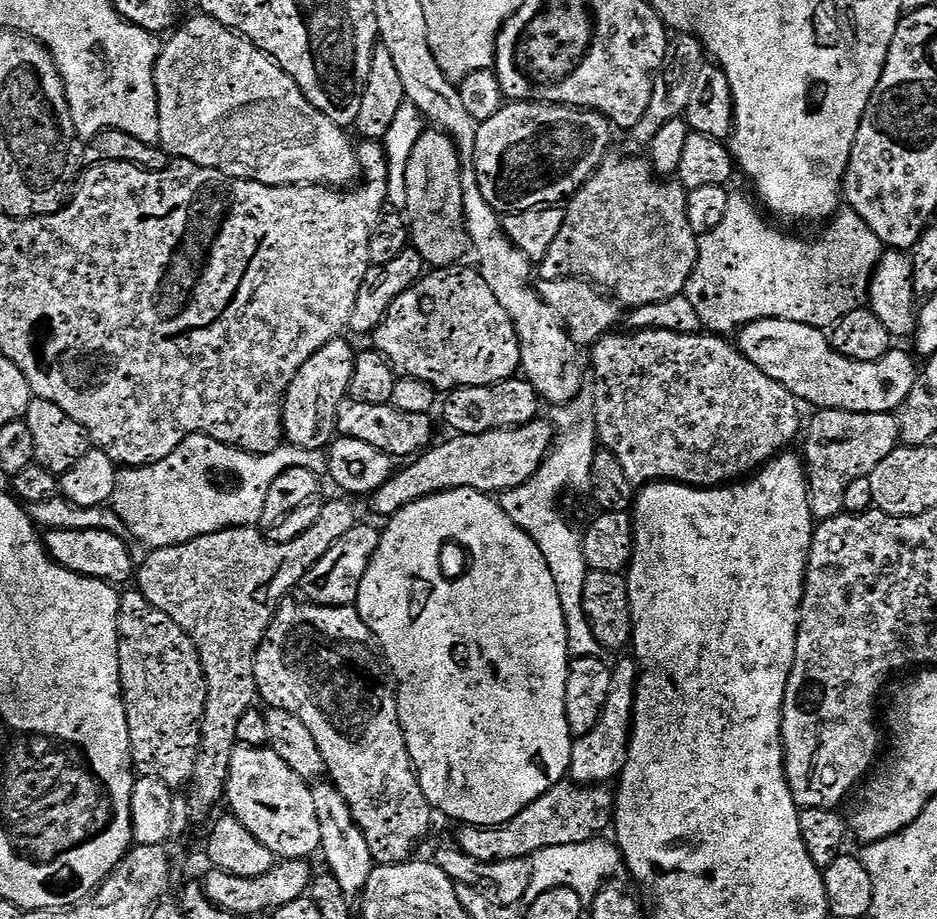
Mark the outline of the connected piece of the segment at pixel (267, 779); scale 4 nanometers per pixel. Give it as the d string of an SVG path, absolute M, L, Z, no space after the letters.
M236 747L230 758L226 804L232 807L229 808L231 815L280 860L308 860L320 852L322 826L318 826L318 813L314 810L314 794L309 781L294 774L294 770L290 770L290 766L286 766L286 762L282 762L282 758L278 758L271 748Z

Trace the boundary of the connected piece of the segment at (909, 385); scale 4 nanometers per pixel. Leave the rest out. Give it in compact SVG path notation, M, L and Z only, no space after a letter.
M755 320L739 329L739 336L738 347L742 355L750 358L750 362L754 362L754 366L758 366L762 374L786 386L786 390L795 394L797 401L805 405L806 403L813 404L813 409L816 410L833 408L834 410L869 412L870 414L895 413L906 402L910 390L914 390L914 382L918 375L918 360L911 351L903 352L900 346L896 346L874 362L858 362L854 358L846 358L834 351L831 339L821 329L806 326L802 322Z

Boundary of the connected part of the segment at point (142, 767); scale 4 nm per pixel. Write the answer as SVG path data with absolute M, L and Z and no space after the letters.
M131 591L121 595L120 613L116 621L120 635L120 693L124 696L126 722L130 730L132 762L140 776L153 776L176 790L179 784L187 785L194 774L200 746L200 723L206 710L206 678L198 650L182 626L162 614L162 610L150 606L140 591Z

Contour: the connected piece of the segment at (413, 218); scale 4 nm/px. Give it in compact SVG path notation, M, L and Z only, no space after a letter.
M425 130L420 133L418 142L414 142L414 150L410 154L410 162L406 166L406 219L410 229L411 247L422 254L425 265L436 270L443 270L459 265L464 251L469 251L468 234L464 231L464 211L462 210L462 182L460 181L460 156L456 152L456 144L445 132Z

